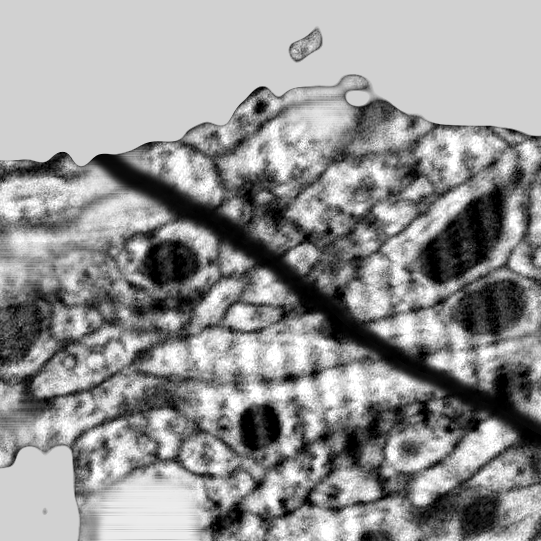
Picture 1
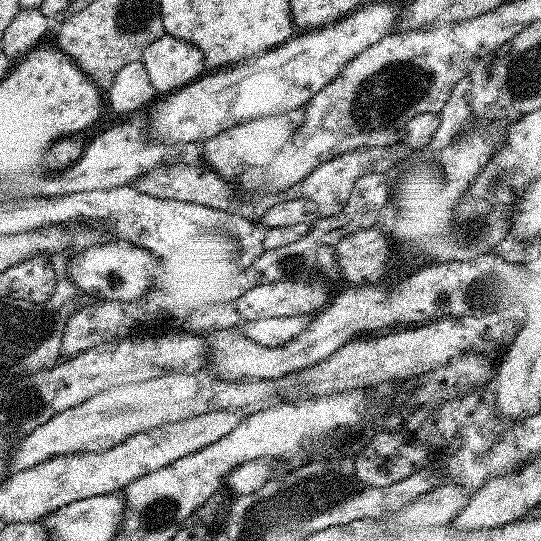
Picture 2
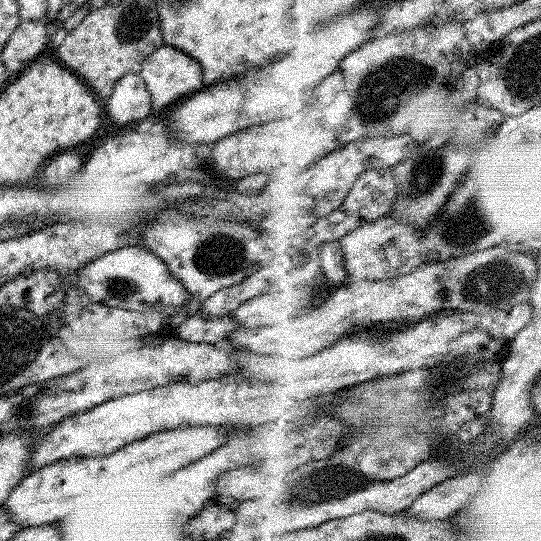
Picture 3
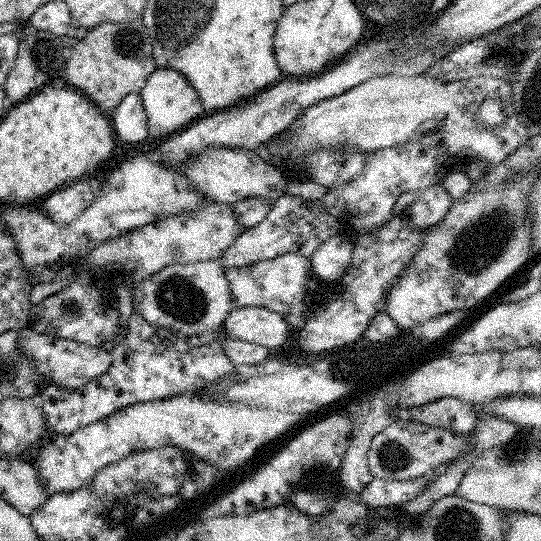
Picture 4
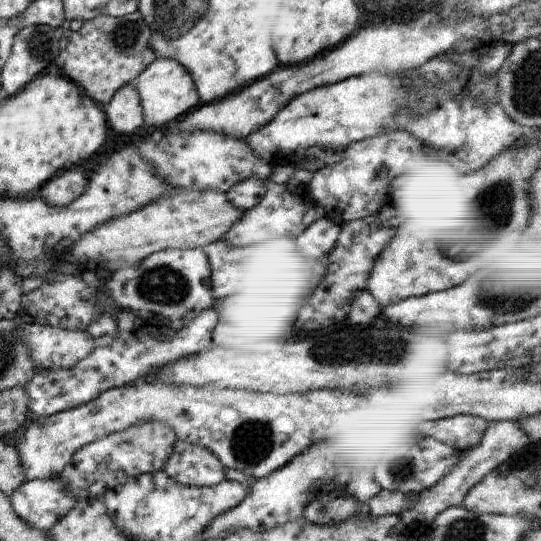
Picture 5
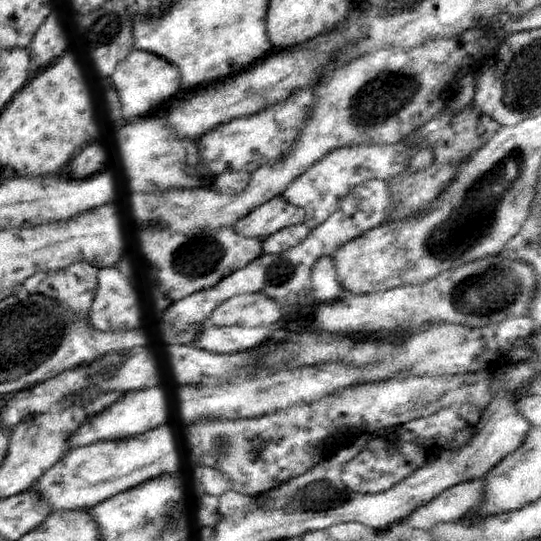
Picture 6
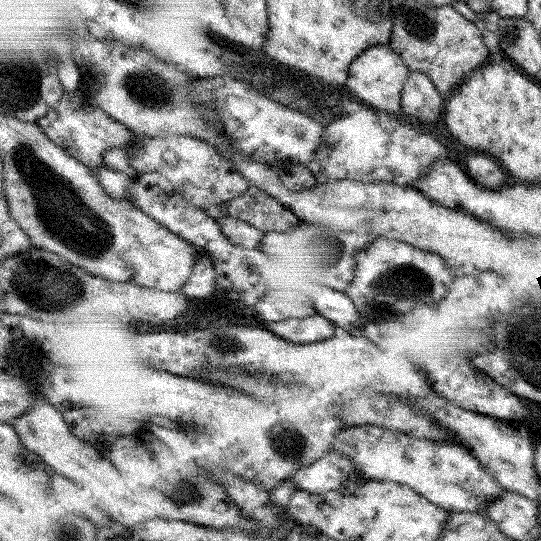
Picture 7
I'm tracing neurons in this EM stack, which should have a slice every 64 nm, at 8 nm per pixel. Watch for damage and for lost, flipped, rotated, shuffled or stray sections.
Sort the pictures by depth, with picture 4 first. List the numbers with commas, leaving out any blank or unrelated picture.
4, 5, 1, 7, 6, 3, 2

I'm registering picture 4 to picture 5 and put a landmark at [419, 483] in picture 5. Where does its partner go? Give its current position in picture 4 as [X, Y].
[409, 471]

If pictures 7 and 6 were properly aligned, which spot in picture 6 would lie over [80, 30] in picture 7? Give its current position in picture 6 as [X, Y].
[462, 34]

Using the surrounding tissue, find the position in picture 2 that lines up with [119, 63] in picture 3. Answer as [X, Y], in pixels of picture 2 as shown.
[119, 56]

